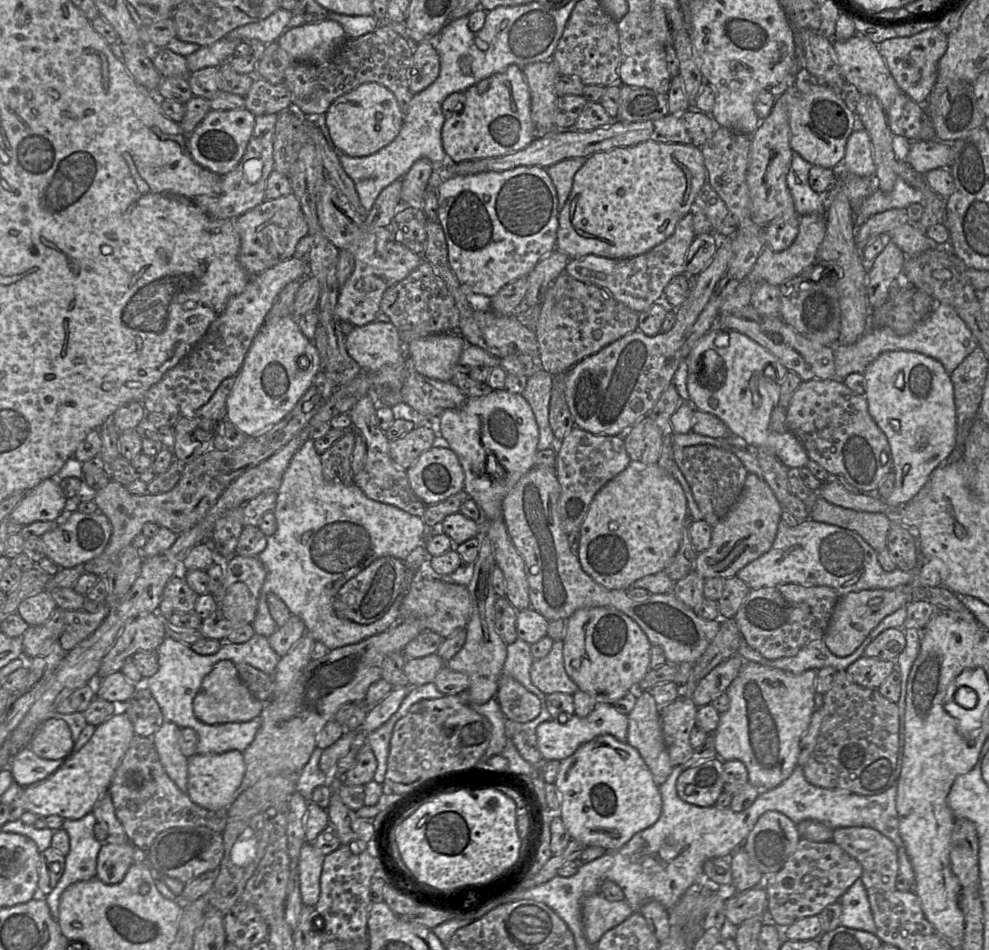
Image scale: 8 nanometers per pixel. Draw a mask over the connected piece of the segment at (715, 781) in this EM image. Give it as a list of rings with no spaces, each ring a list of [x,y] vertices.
[[[716,757],[683,771],[676,781],[681,800],[698,807],[715,805],[723,791],[723,763]]]

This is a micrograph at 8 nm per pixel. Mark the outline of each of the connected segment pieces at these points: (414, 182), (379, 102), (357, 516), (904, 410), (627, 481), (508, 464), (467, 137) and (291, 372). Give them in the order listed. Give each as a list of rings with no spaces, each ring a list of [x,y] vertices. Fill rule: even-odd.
[[[420,158],[412,165],[403,178],[402,206],[422,207],[433,171],[433,163],[428,158]]]
[[[376,82],[363,83],[338,97],[329,107],[326,116],[335,150],[351,157],[369,156],[387,146],[397,137],[404,122],[395,95]]]
[[[308,439],[292,457],[277,493],[274,509],[277,529],[274,534],[267,537],[267,545],[258,555],[266,570],[261,594],[276,594],[290,613],[304,622],[306,632],[315,641],[322,642],[329,650],[358,643],[393,627],[400,619],[403,597],[398,597],[382,618],[367,625],[338,618],[333,609],[333,601],[339,589],[348,580],[383,556],[393,556],[402,560],[408,571],[414,573],[414,580],[430,572],[431,556],[425,547],[427,526],[423,519],[396,506],[368,498],[354,483],[343,485],[326,481],[323,477],[321,458],[315,450],[312,439]]]
[[[887,351],[872,361],[863,372],[866,380],[865,397],[868,411],[885,433],[893,459],[895,484],[885,502],[901,508],[927,483],[933,471],[947,459],[956,445],[956,408],[950,374],[935,358],[915,351]]]
[[[631,462],[594,496],[580,527],[577,557],[585,573],[608,590],[631,589],[631,585],[647,576],[664,571],[676,555],[682,540],[682,529],[688,518],[688,504],[676,478],[658,464]]]
[[[506,389],[493,390],[486,396],[468,397],[462,407],[447,409],[432,422],[434,422],[438,435],[448,442],[450,449],[457,455],[465,474],[464,489],[481,509],[484,520],[495,521],[503,517],[504,498],[519,480],[535,467],[539,428],[529,403],[521,394],[511,393]],[[489,456],[496,459],[504,468],[506,478],[503,482],[496,481],[486,472]]]
[[[511,64],[502,73],[494,74],[469,87],[465,94],[465,103],[461,112],[446,117],[441,140],[450,161],[459,163],[481,158],[494,158],[517,152],[527,147],[535,138],[531,118],[531,95],[522,67]]]
[[[288,315],[275,322],[264,322],[247,351],[243,364],[235,376],[235,382],[226,400],[225,417],[246,436],[254,436],[282,420],[296,405],[298,400],[311,386],[320,370],[320,357],[314,342],[301,332],[297,319]],[[300,356],[305,356],[311,363],[300,365],[301,376],[296,376]]]

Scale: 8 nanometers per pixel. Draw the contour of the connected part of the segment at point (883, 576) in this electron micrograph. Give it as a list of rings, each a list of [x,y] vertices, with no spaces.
[[[810,518],[799,521],[797,526],[789,527],[781,519],[771,549],[740,569],[736,577],[751,590],[793,583],[828,586],[840,597],[862,590],[893,589],[913,580],[911,571],[898,567],[891,572],[885,571],[878,561],[878,553],[855,531]]]

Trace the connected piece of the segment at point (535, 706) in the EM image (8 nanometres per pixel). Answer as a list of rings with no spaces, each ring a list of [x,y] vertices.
[[[501,674],[495,699],[505,718],[517,723],[528,723],[541,712],[539,699],[510,676]]]

